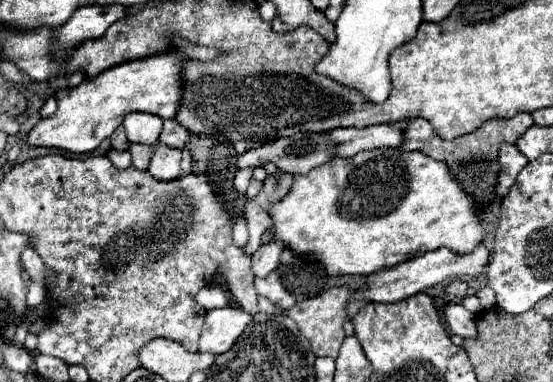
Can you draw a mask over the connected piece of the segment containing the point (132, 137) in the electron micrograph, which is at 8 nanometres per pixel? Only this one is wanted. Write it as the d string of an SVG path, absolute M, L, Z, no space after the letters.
M136 111L136 113L126 115L124 129L126 129L128 141L154 145L154 143L158 143L158 137L162 131L162 119L158 115L148 115L148 113Z

